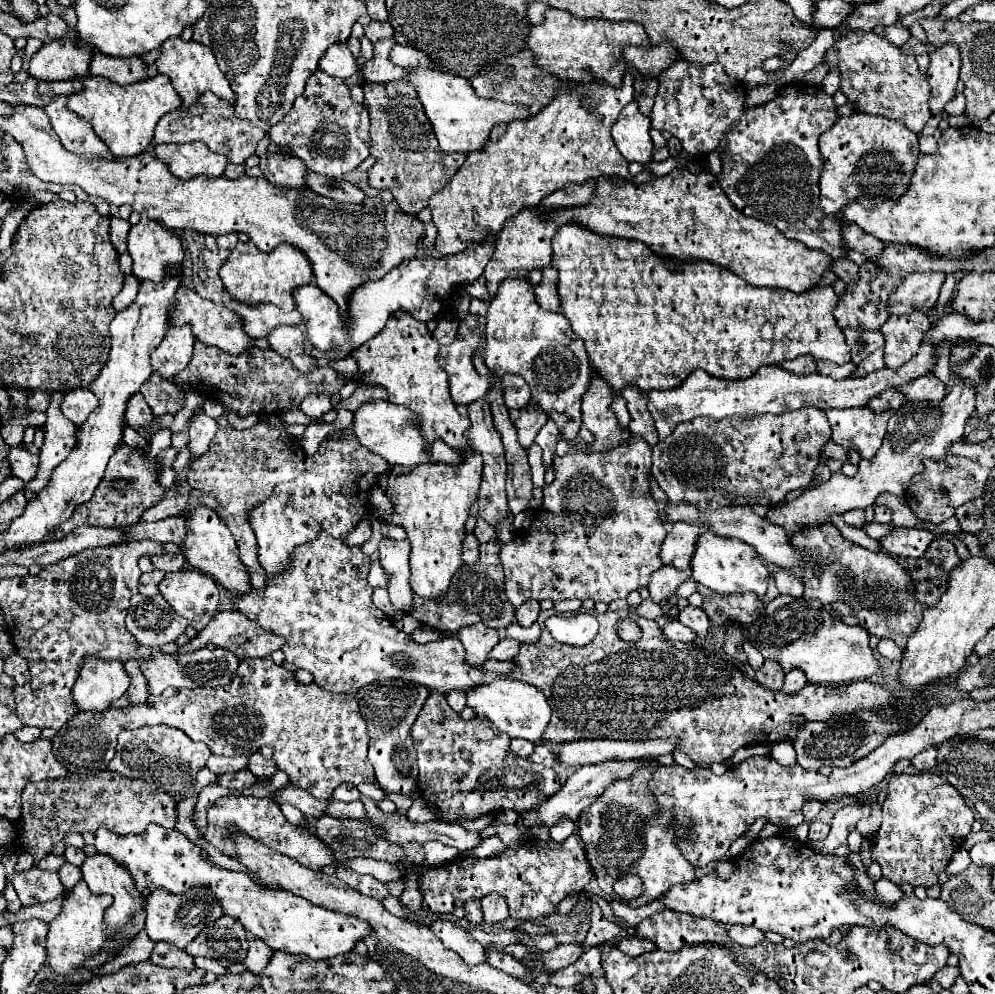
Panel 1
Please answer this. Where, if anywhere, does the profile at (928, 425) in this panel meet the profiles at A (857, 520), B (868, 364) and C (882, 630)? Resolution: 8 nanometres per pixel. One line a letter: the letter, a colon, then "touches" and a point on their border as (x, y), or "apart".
A: touches (853, 509)
B: apart
C: touches (809, 527)

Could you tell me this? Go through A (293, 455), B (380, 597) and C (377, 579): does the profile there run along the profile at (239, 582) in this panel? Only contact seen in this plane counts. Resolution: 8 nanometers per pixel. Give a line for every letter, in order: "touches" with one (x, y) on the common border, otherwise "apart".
A: touches (236, 545)
B: apart
C: apart

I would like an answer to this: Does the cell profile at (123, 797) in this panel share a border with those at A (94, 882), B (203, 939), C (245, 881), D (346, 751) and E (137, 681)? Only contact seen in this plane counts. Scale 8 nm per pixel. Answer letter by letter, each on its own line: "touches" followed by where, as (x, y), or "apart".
A: apart
B: apart
C: touches (133, 833)
D: touches (87, 774)
E: apart

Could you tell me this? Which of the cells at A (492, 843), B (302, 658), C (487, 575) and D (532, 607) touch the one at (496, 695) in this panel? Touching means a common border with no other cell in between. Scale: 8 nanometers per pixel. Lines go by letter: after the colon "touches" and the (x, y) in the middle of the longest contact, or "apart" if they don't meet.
A: apart
B: touches (477, 686)
C: apart
D: apart

